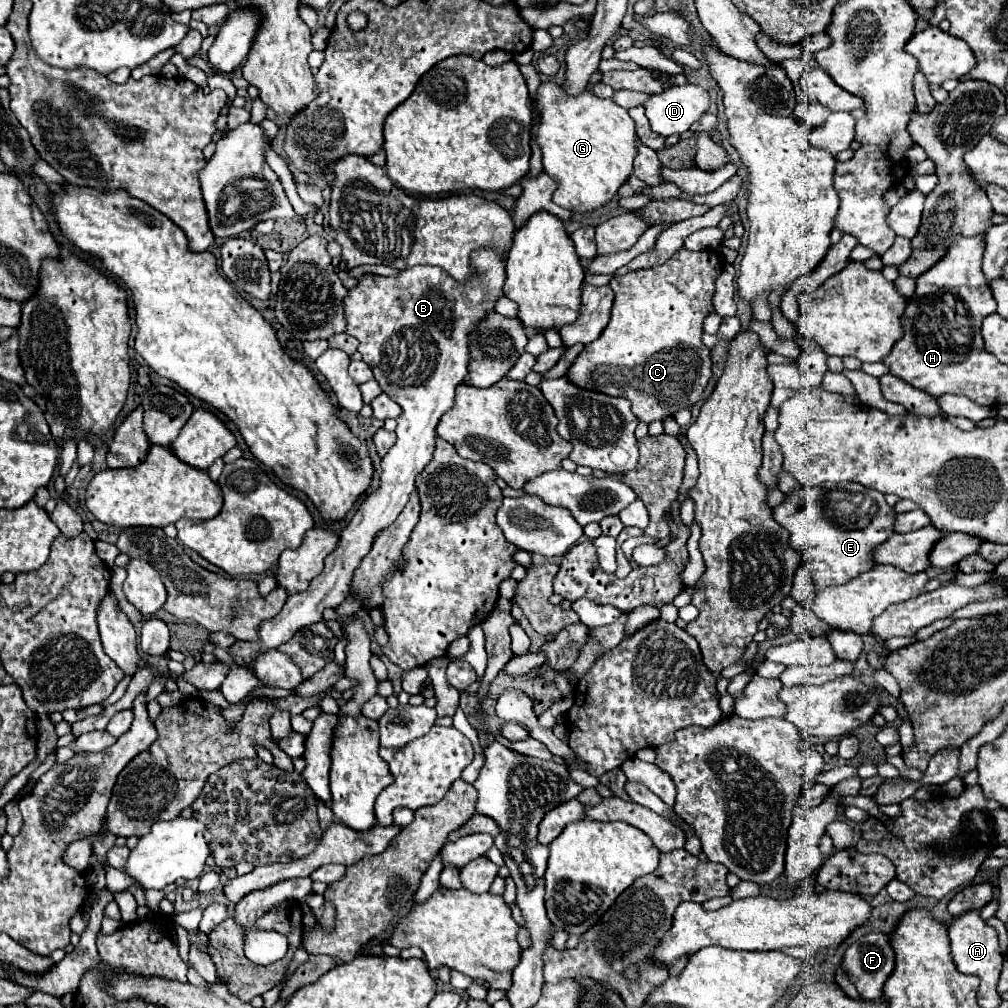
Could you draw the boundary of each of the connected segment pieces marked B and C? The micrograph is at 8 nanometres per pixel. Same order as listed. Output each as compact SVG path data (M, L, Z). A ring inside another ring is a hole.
M485 247L485 249L477 249L471 253L471 263L473 263L473 269L471 269L471 277L467 281L455 281L449 273L441 271L439 267L425 267L425 265L409 267L405 271L391 275L391 277L365 273L357 281L357 285L349 289L347 297L343 299L345 321L347 321L345 333L359 339L359 353L361 353L363 361L373 369L375 379L379 381L383 391L403 409L401 417L397 417L397 429L395 429L397 443L391 447L391 451L381 461L383 473L381 473L379 489L359 505L351 523L341 533L339 545L335 547L335 551L331 551L327 555L325 569L321 571L321 575L317 579L313 579L313 583L309 583L307 591L297 593L297 595L289 595L285 607L273 619L267 619L259 625L259 641L255 641L255 643L235 641L227 649L233 665L247 669L259 657L259 653L267 653L267 651L277 649L281 643L287 643L295 635L295 631L319 623L323 619L325 609L339 607L345 601L345 597L349 595L353 571L359 567L361 559L371 551L371 545L373 545L373 539L377 537L377 531L389 527L397 519L397 515L405 507L409 495L415 491L415 477L431 461L433 451L435 451L435 437L437 437L435 427L437 427L441 415L447 413L449 407L453 407L455 387L459 383L463 383L467 377L469 333L473 331L473 327L477 323L481 323L481 319L485 319L485 315L489 315L489 311L495 311L497 299L503 297L505 257L499 255L491 247Z
M681 247L677 255L663 265L613 277L609 287L613 289L615 299L607 329L599 339L585 345L569 367L567 379L581 389L629 399L633 415L643 423L663 421L681 409L691 409L701 399L711 377L711 357L709 349L701 343L701 335L703 319L713 311L711 297L715 293L715 279L721 271L723 263L717 251L689 251Z

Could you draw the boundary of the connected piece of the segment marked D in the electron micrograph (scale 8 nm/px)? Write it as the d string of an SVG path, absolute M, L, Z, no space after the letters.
M683 85L683 87L669 87L665 89L663 93L659 95L653 95L649 97L645 103L645 115L651 123L651 129L657 133L657 135L663 135L663 137L671 137L671 135L681 135L685 131L689 131L689 127L709 109L709 93L703 91L701 87L697 85Z

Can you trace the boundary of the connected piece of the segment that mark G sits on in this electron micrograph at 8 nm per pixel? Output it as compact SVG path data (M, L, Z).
M541 83L535 107L541 115L535 139L543 151L543 169L559 181L553 201L573 213L591 213L607 205L633 175L637 135L629 113L611 99L599 99L587 89L569 97L555 83Z

